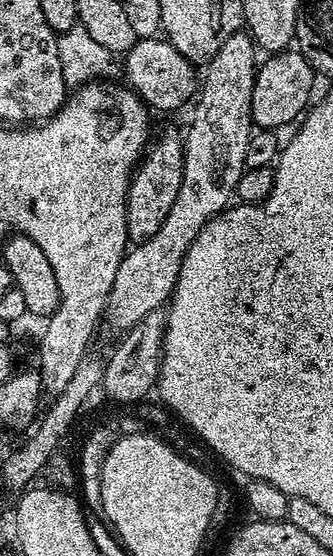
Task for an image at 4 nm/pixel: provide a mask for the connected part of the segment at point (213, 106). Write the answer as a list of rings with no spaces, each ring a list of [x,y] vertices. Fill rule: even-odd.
[[[238,29],[234,35],[227,37],[227,41],[223,41],[219,53],[212,55],[204,64],[205,75],[203,71],[203,78],[195,95],[197,108],[193,111],[193,124],[190,125],[189,132],[184,132],[183,135],[185,160],[179,193],[175,196],[175,205],[171,205],[171,213],[167,213],[167,221],[159,225],[159,233],[155,233],[155,237],[147,241],[136,244],[121,258],[121,263],[117,266],[115,285],[111,285],[111,293],[103,316],[104,322],[106,324],[109,322],[117,333],[130,331],[135,325],[139,325],[139,321],[143,321],[143,317],[147,317],[147,313],[160,311],[168,304],[177,284],[183,257],[187,249],[191,249],[191,241],[195,241],[195,237],[199,237],[201,230],[234,202],[241,185],[241,177],[247,170],[244,158],[248,139],[255,132],[251,113],[251,89],[255,85],[259,66],[257,55],[259,56],[258,48],[251,42],[250,36],[244,30]]]

